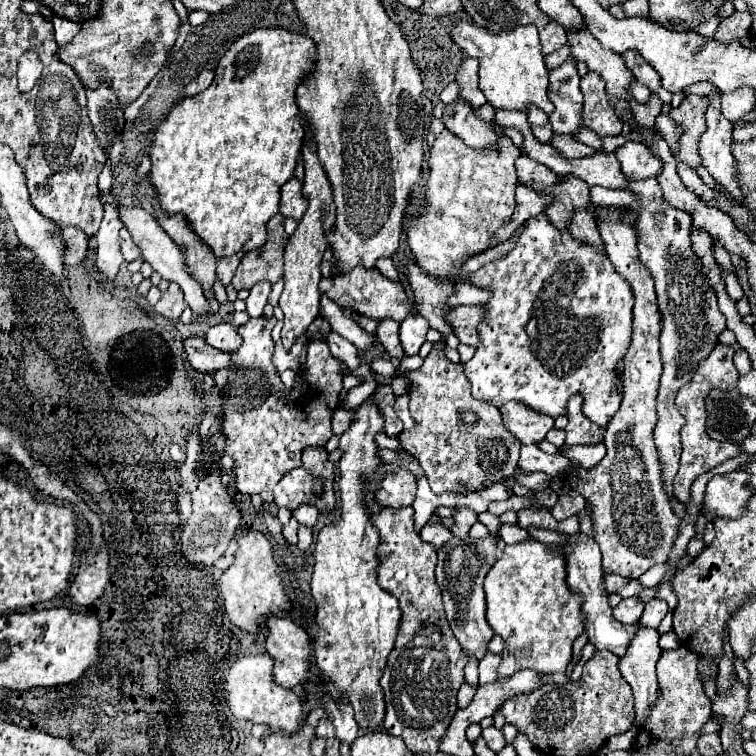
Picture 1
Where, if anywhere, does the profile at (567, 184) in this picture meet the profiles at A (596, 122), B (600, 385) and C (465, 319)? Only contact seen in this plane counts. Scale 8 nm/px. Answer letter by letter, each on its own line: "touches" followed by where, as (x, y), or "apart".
A: apart
B: touches (553, 224)
C: apart

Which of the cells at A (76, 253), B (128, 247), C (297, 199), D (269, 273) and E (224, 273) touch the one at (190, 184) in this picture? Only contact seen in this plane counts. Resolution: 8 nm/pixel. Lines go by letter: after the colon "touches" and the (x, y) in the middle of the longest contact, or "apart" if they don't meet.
A: apart
B: apart
C: touches (280, 192)
D: touches (265, 234)
E: touches (230, 255)

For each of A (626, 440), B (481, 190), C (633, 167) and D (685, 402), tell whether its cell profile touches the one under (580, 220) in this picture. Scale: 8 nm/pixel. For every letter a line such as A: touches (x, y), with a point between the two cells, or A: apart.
A: touches (600, 234)
B: apart
C: apart
D: apart

